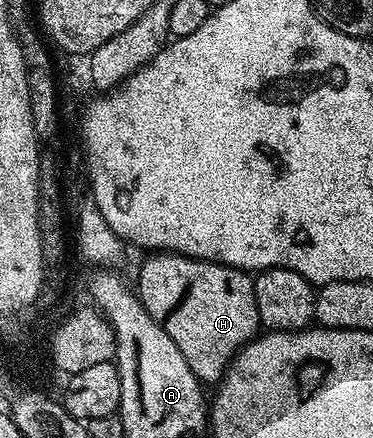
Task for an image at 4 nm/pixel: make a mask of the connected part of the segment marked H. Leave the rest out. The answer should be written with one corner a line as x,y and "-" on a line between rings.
155,252
139,266
139,286
137,293
143,306
169,332
169,340
177,344
185,364
199,377
200,383
218,384
223,381
227,366
235,358
237,351
260,333
257,296
252,275
246,270
238,270
220,262
206,262
200,258
190,258
184,254

